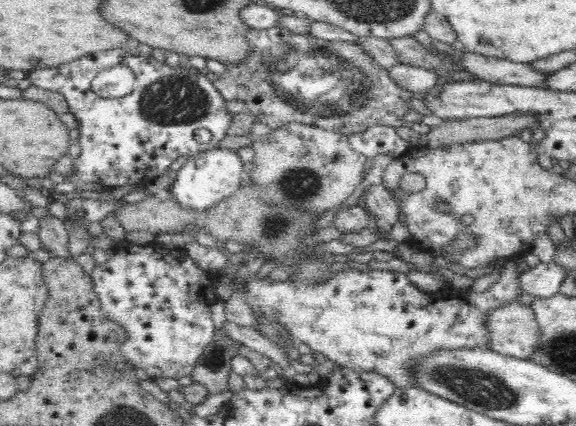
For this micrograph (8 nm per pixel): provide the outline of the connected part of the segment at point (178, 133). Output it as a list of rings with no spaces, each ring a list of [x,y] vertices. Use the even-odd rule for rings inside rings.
[[[125,48],[90,54],[68,64],[47,69],[32,70],[29,79],[33,86],[64,95],[67,106],[78,123],[79,138],[76,139],[81,149],[79,156],[72,159],[73,173],[67,175],[74,184],[97,183],[115,188],[124,185],[147,185],[159,175],[165,175],[173,161],[179,157],[192,158],[205,150],[219,148],[221,141],[227,137],[231,125],[235,123],[234,113],[227,111],[227,100],[214,86],[204,72],[195,73],[185,70],[181,65],[170,67],[157,59],[136,54],[132,55]],[[123,65],[132,69],[136,75],[135,89],[125,97],[104,101],[92,90],[93,78],[104,69]],[[196,129],[208,129],[212,133],[209,143],[199,143],[193,138]]]

